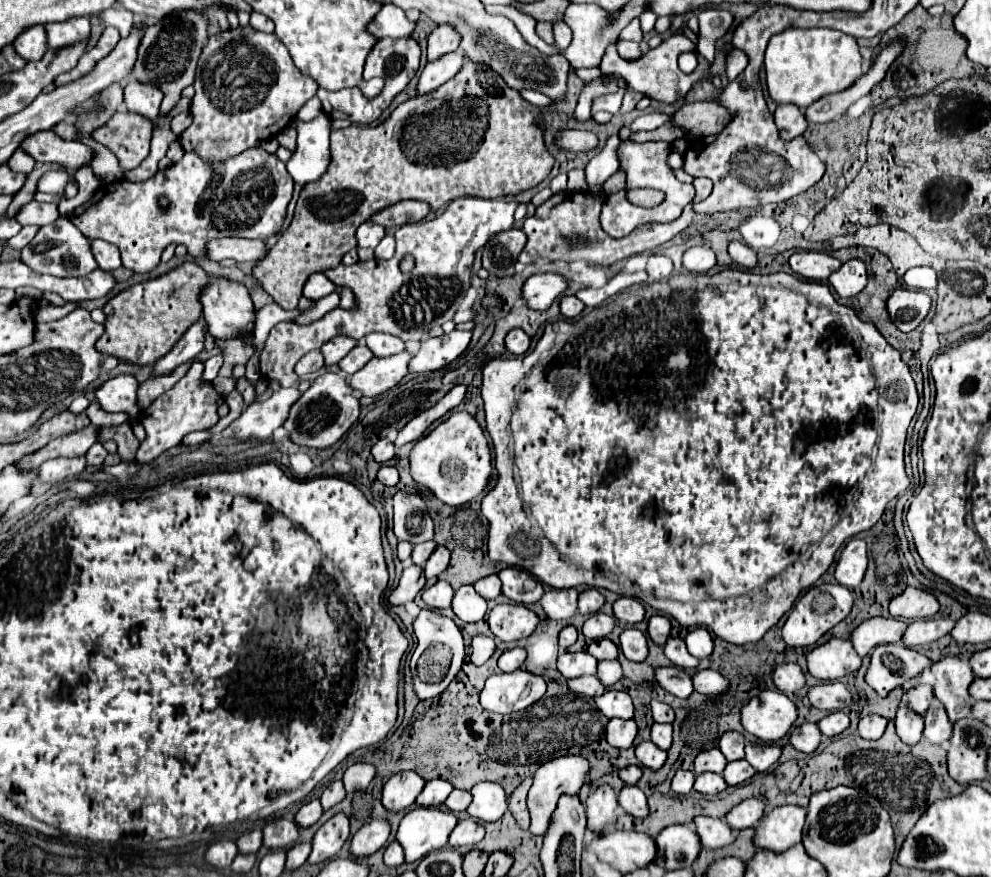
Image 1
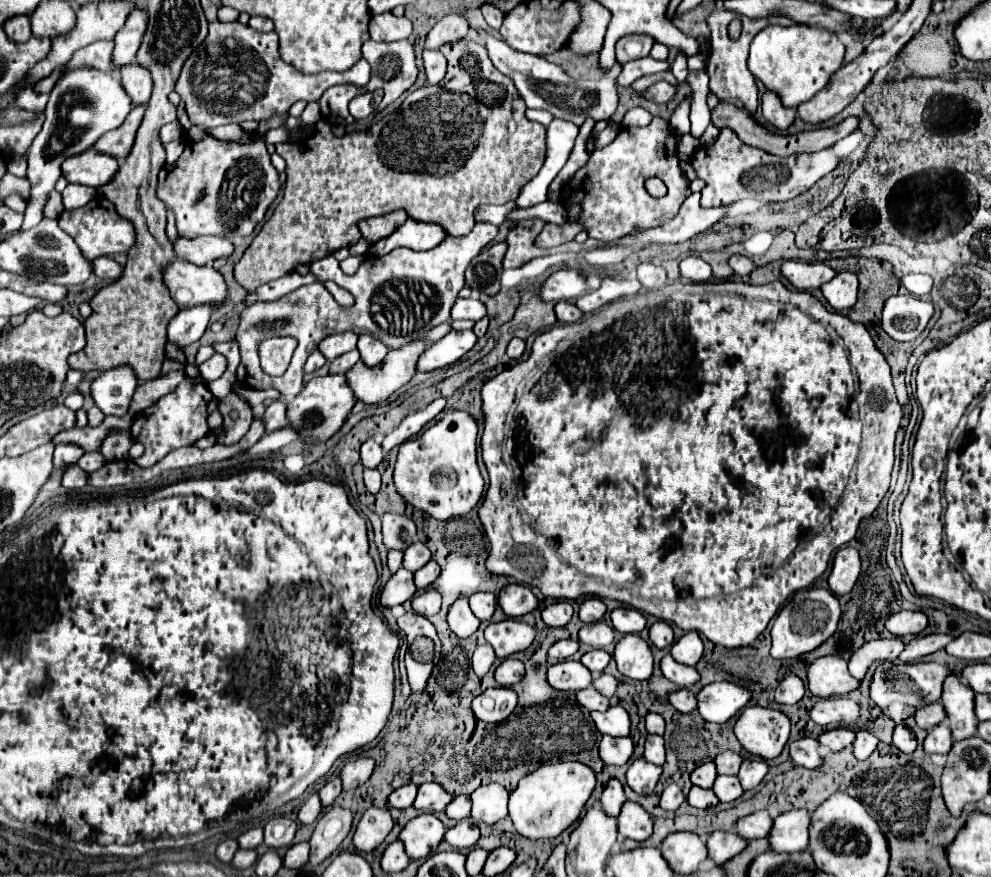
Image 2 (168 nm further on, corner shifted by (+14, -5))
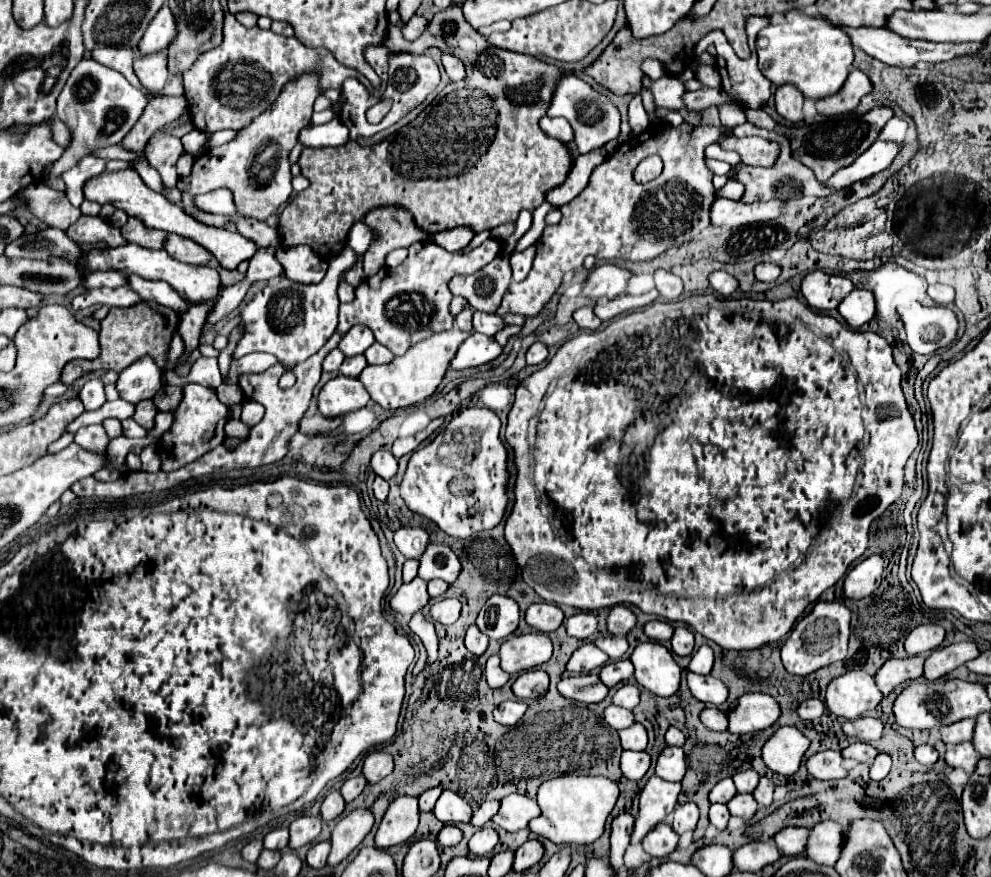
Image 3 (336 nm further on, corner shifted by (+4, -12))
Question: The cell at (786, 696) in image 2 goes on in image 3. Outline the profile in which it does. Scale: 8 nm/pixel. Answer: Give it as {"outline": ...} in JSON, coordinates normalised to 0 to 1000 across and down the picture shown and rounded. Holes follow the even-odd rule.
{"outline":[[[813,796],[811,800],[807,800],[805,805],[805,816],[811,819],[811,821],[821,821],[825,816],[829,816],[831,812],[831,803],[825,798],[825,796]]]}

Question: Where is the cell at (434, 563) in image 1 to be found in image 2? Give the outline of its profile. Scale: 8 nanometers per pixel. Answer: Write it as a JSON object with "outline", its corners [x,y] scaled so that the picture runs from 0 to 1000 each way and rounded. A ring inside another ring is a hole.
{"outline":[[[434,640],[432,644],[428,644],[426,649],[422,649],[418,653],[418,660],[420,660],[420,669],[422,672],[430,672],[432,667],[436,667],[440,662],[440,658],[444,656],[444,647],[440,640]]]}

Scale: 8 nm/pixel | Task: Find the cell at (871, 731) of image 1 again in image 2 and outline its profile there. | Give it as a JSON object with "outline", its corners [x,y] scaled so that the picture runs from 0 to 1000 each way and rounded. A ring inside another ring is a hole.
{"outline":[[[864,834],[864,845],[862,845],[864,865],[868,865],[868,868],[876,865],[882,859],[884,849],[886,849],[886,843],[878,834]]]}

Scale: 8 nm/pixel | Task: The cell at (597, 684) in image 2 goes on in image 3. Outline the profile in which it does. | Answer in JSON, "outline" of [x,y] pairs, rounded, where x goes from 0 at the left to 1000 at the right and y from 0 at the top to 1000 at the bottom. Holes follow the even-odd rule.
{"outline":[[[630,780],[630,782],[626,782],[626,784],[620,789],[618,800],[620,800],[622,805],[628,805],[628,807],[638,810],[638,807],[646,800],[644,794],[646,794],[644,782],[640,782],[640,780]]]}

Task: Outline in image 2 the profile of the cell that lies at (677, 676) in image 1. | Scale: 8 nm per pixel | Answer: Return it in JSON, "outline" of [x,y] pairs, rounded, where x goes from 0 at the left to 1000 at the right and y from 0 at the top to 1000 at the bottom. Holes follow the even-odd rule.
{"outline":[[[686,786],[676,790],[676,802],[686,811],[686,813],[698,813],[702,808],[702,792],[696,790],[694,786]]]}

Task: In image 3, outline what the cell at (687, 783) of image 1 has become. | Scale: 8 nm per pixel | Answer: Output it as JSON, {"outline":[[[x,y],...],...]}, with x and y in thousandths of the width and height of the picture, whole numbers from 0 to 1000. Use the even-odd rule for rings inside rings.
{"outline":[[[700,914],[686,917],[678,928],[678,944],[682,951],[688,951],[692,946],[700,946],[704,937],[704,921]]]}

